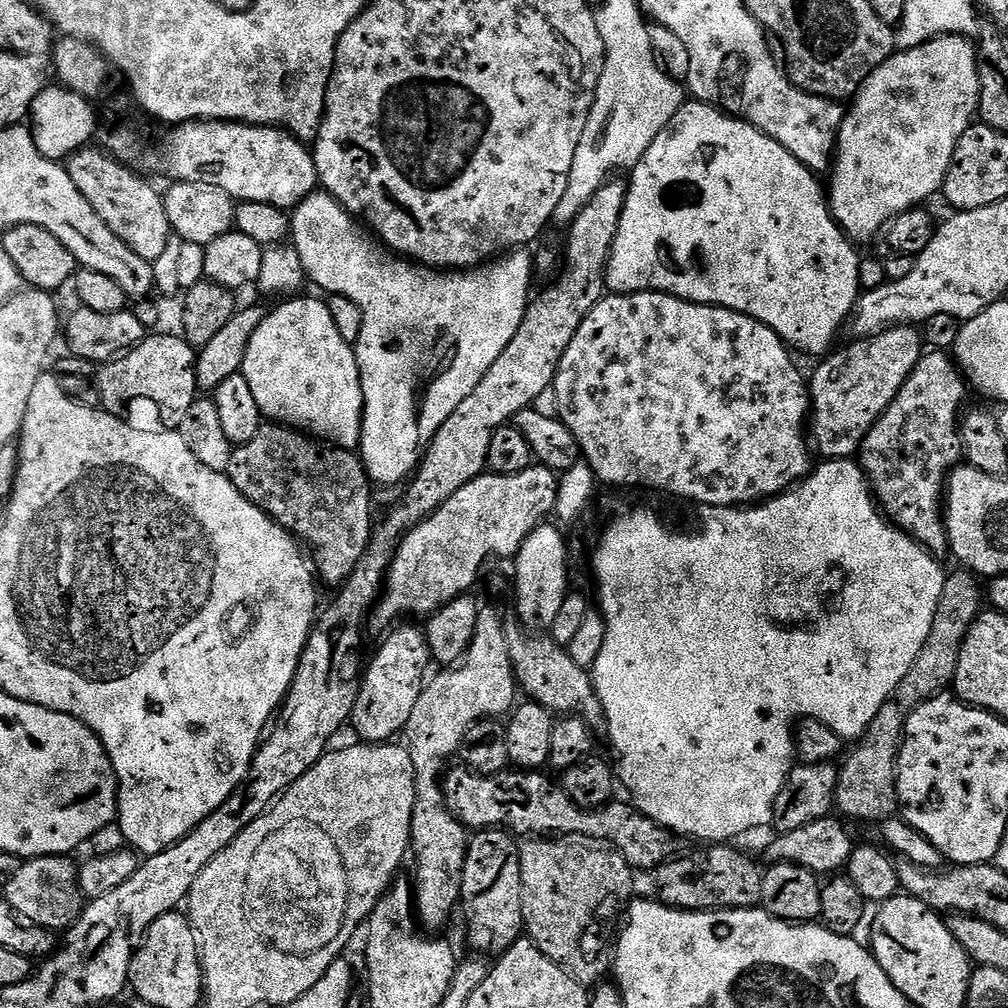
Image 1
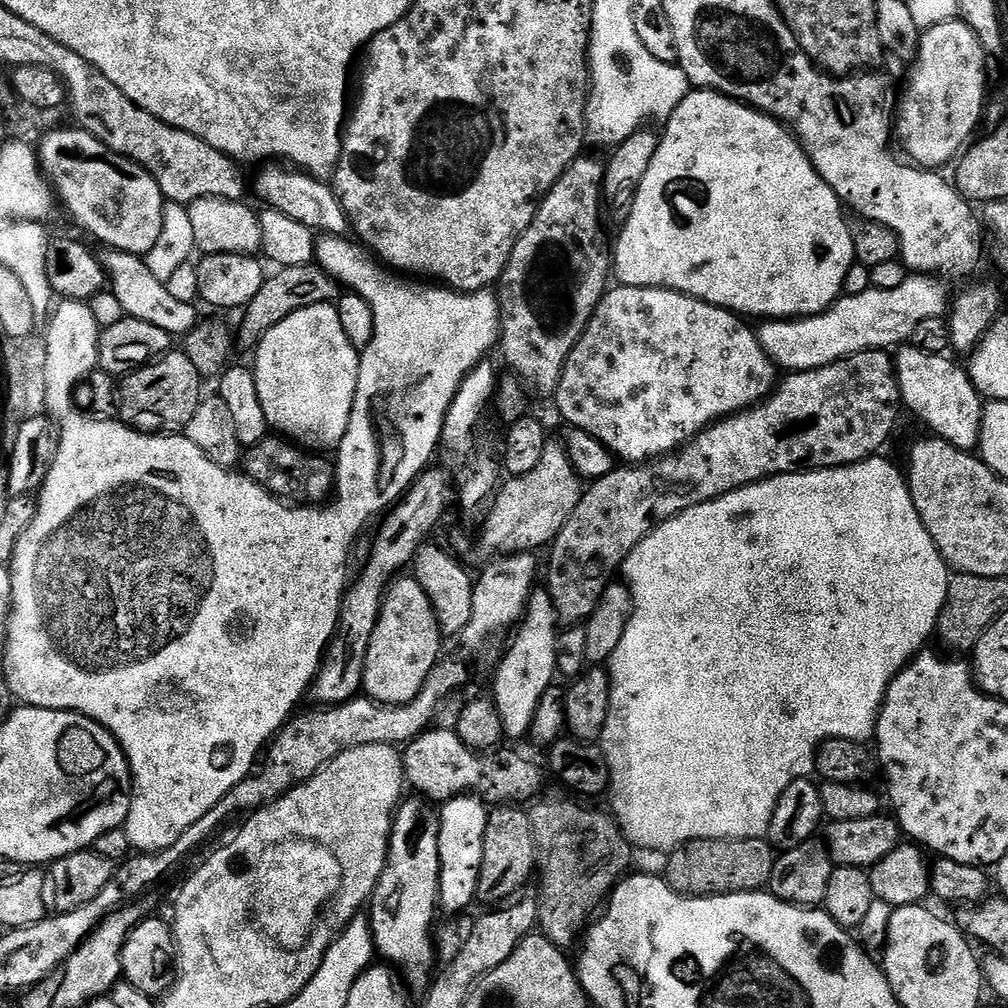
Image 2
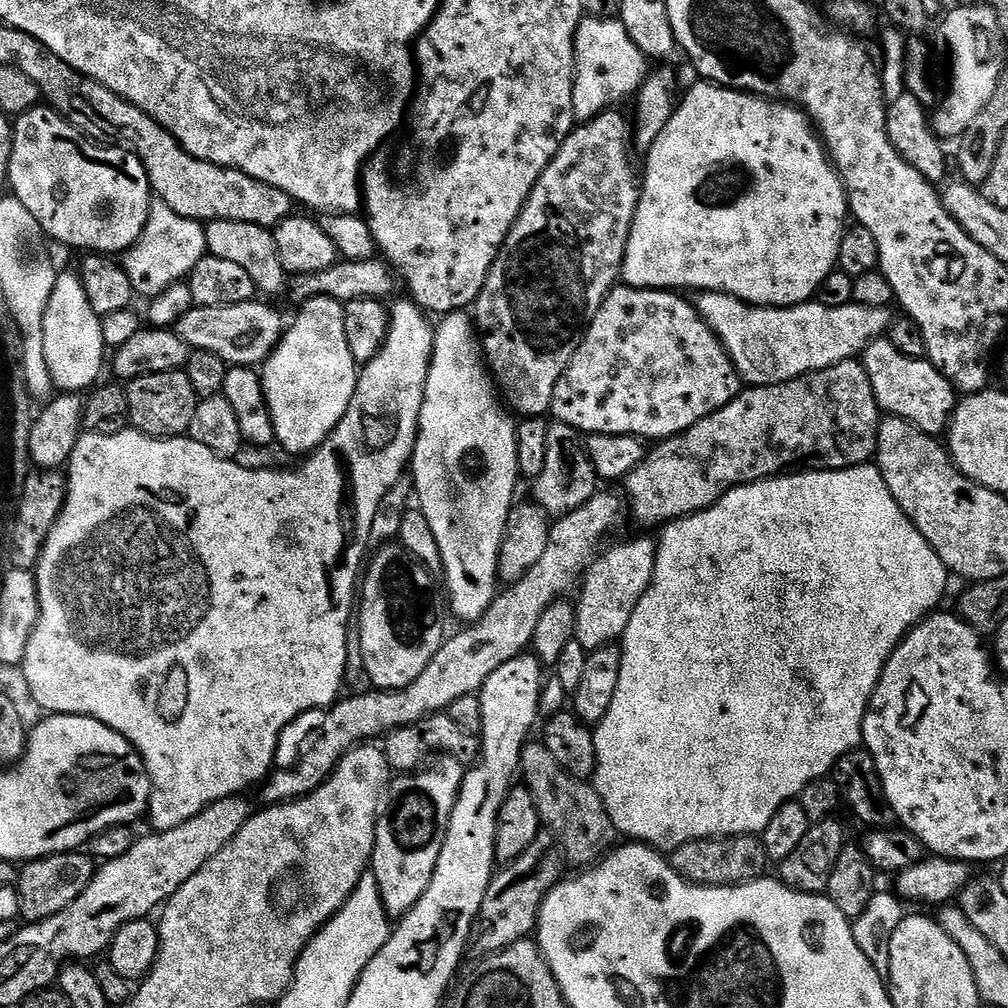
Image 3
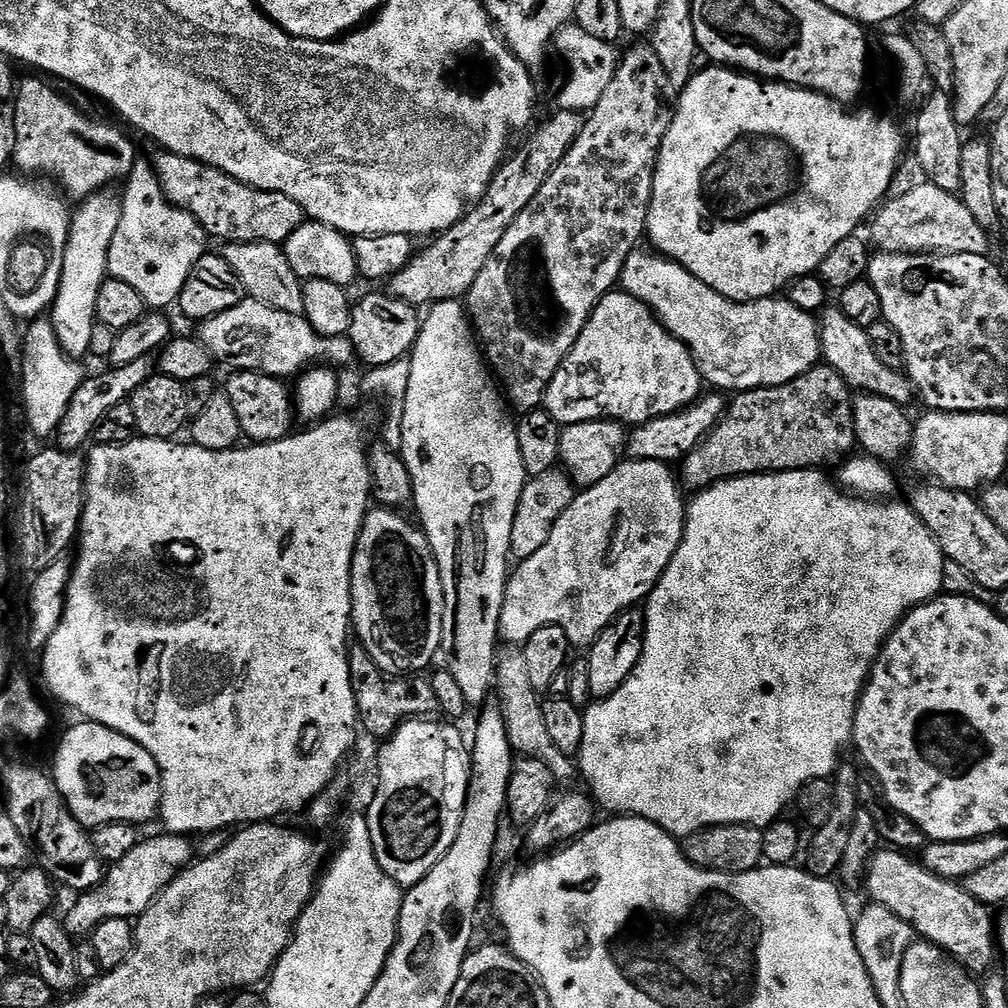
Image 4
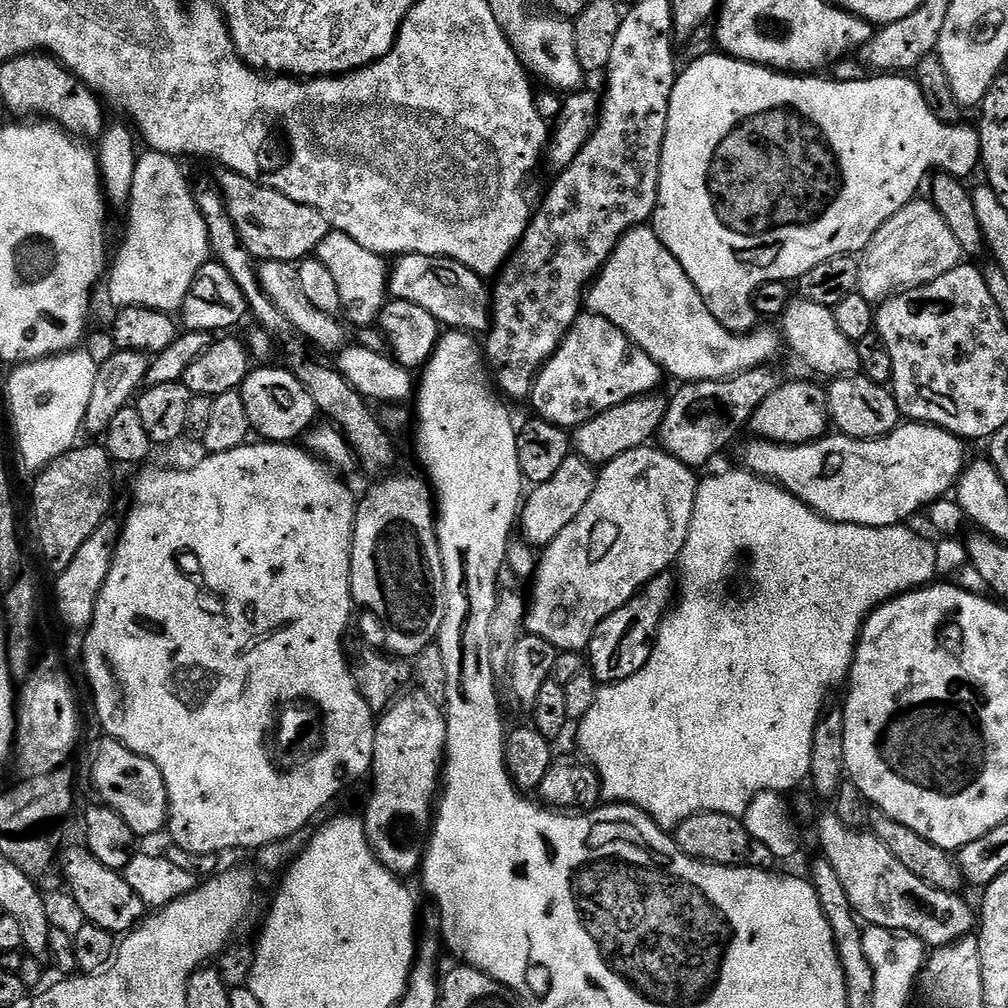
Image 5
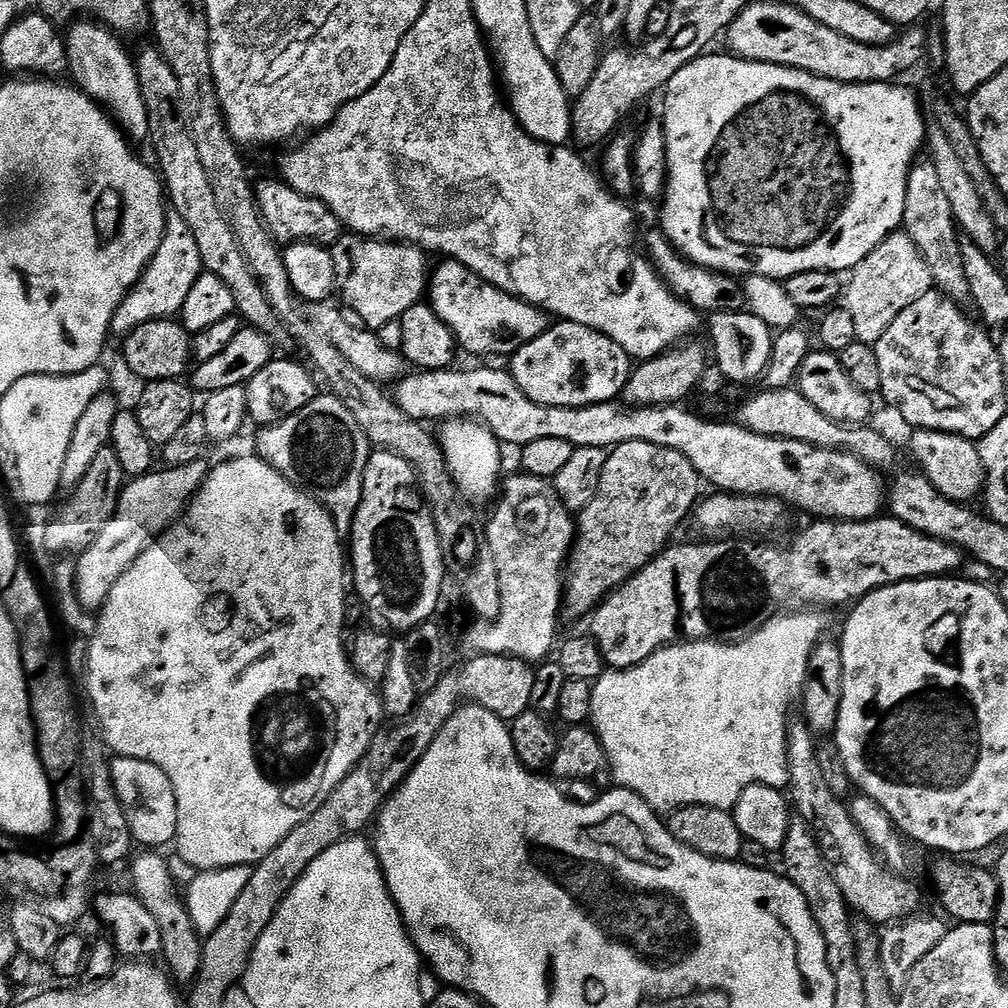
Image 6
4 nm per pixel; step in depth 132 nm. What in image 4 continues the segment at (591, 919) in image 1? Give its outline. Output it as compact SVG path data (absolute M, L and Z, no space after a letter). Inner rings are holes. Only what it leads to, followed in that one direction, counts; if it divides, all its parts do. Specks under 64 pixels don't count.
M508 650L505 656L503 653L497 659L494 696L500 699L498 707L506 726L506 738L510 742L513 753L544 764L546 770L557 781L570 779L572 772L574 776L573 757L562 754L562 750L554 746L546 730L546 722L542 719L542 696L534 690L534 686L530 686L530 674L526 671L526 658L523 651Z

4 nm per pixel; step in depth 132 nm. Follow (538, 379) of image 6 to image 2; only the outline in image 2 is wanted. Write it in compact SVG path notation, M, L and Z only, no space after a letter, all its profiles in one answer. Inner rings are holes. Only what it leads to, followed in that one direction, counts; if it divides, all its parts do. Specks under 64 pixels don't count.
M623 286L614 288L605 291L595 307L591 309L586 330L568 356L568 361L564 364L560 381L556 387L554 403L560 407L560 412L564 415L565 421L563 423L565 425L581 428L586 430L586 434L598 438L610 449L617 461L631 466L646 464L649 460L666 456L693 440L703 428L709 428L715 421L722 420L726 416L733 416L735 412L745 412L748 408L753 408L761 400L766 399L771 394L772 389L776 387L778 383L776 365L768 357L764 347L760 345L759 335L753 329L751 332L744 325L747 323L737 313L729 312L728 309L719 308L713 304L707 304L704 300L696 300L694 297L681 292L672 292L669 288L625 288Z

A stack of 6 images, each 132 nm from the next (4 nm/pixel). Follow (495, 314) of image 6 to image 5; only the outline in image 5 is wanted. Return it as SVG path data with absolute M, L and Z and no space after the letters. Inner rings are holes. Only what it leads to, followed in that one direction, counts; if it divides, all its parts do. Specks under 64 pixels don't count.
M405 252L391 261L388 294L393 300L405 300L422 306L445 329L469 334L487 333L490 327L490 288L477 272L445 256L427 256Z

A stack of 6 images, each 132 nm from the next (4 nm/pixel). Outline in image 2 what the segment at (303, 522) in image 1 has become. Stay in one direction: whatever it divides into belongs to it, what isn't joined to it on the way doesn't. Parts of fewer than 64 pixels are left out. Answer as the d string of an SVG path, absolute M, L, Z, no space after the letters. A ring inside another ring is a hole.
M269 434L251 445L242 456L243 471L274 496L297 496L300 502L324 502L333 495L336 486L336 469L331 459L305 450L287 438Z

